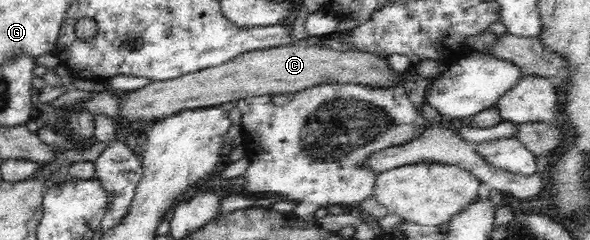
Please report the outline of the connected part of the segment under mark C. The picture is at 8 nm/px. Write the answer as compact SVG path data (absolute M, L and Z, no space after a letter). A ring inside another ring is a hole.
M304 43L280 45L280 47L246 51L218 67L209 67L191 74L184 74L176 79L151 81L149 85L137 91L122 93L122 117L126 121L142 121L143 125L143 123L170 117L179 111L220 106L222 103L252 96L300 92L302 88L312 87L318 83L360 83L368 84L370 87L394 87L394 85L398 87L398 85L402 85L402 75L404 72L396 72L388 66L388 58L383 55L358 50L333 50L324 46L304 45Z

